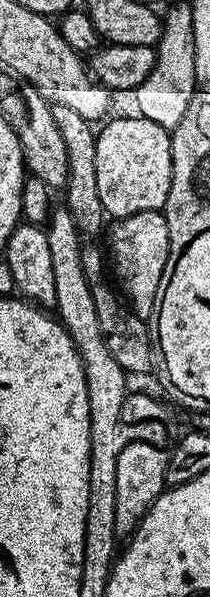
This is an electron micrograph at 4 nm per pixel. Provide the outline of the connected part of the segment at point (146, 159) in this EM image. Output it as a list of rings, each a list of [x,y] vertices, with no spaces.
[[[110,118],[104,124],[106,127],[97,131],[95,178],[99,184],[99,201],[103,201],[106,216],[114,220],[148,210],[161,211],[171,189],[170,132],[155,125],[155,121],[132,118]]]

